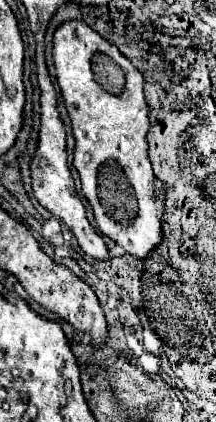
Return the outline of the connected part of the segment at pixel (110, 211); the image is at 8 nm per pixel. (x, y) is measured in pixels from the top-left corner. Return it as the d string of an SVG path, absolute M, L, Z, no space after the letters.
M68 20L60 24L54 32L54 50L52 50L56 78L62 92L64 106L70 114L72 134L74 134L74 168L82 180L82 192L92 206L94 220L100 232L112 238L124 252L146 258L148 252L160 242L160 222L164 214L164 188L162 182L156 180L146 146L148 132L148 106L144 100L144 78L142 72L132 66L132 62L106 38L94 32L82 20Z

